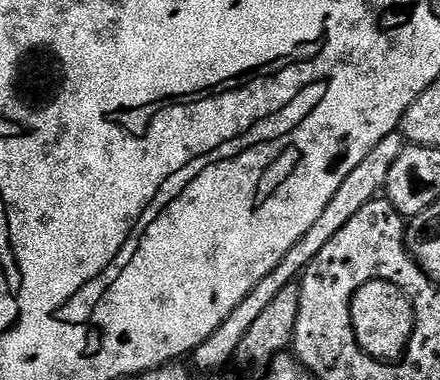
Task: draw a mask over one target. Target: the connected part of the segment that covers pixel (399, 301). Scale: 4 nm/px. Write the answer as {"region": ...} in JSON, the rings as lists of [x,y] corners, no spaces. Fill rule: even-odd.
{"region":[[[369,279],[352,297],[351,317],[358,345],[373,359],[398,362],[404,356],[413,333],[415,314],[413,305],[398,282]]]}

